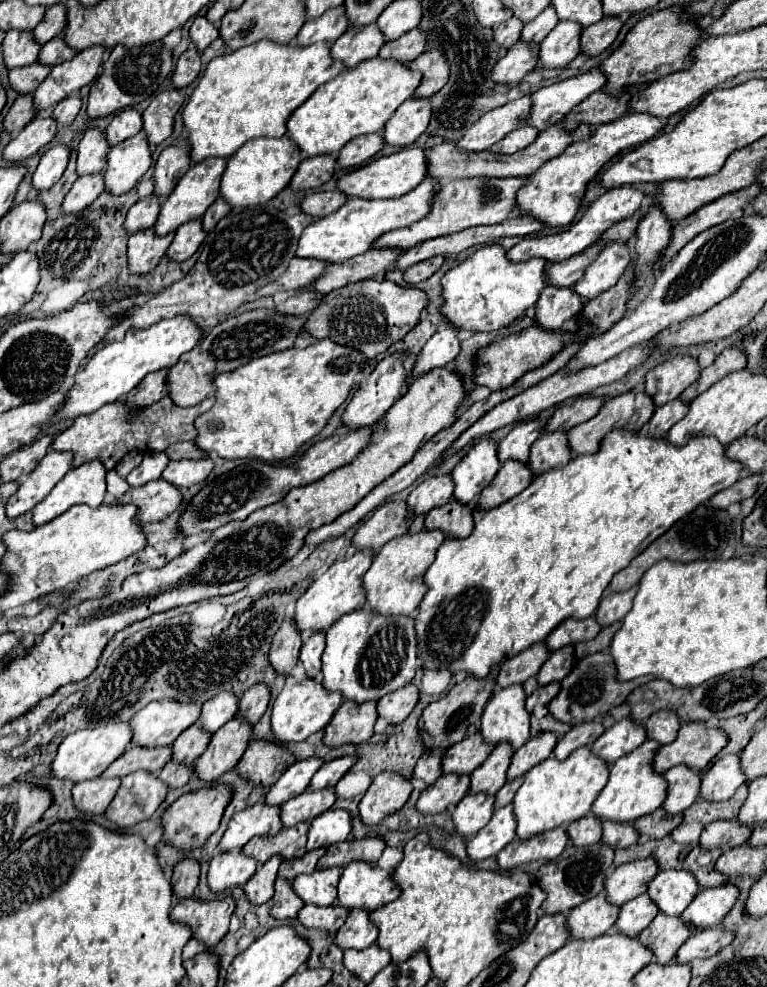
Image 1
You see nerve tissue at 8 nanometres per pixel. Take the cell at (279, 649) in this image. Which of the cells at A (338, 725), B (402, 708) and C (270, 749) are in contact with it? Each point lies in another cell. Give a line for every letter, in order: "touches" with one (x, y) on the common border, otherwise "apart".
A: apart
B: apart
C: apart

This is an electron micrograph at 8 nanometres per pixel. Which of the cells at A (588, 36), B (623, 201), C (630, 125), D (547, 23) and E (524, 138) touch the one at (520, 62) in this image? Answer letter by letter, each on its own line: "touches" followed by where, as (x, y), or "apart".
A: apart
B: apart
C: apart
D: touches (529, 43)
E: apart

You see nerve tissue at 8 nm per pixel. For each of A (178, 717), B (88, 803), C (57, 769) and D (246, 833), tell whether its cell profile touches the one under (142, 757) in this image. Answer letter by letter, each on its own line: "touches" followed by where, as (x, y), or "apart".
A: touches (148, 746)
B: touches (110, 777)
C: touches (115, 759)
D: apart

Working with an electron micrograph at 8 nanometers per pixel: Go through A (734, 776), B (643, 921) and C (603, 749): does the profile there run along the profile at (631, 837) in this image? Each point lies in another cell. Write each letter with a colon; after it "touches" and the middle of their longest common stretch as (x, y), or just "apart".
A: apart
B: apart
C: apart

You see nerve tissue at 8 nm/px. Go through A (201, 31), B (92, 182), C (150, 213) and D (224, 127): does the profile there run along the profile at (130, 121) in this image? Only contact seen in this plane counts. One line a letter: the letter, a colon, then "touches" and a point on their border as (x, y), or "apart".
A: apart
B: apart
C: apart
D: apart

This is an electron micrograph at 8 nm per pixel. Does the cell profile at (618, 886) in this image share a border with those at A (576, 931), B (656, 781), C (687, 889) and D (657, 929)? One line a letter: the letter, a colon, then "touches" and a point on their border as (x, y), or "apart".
A: touches (608, 901)
B: apart
C: touches (650, 881)
D: apart

